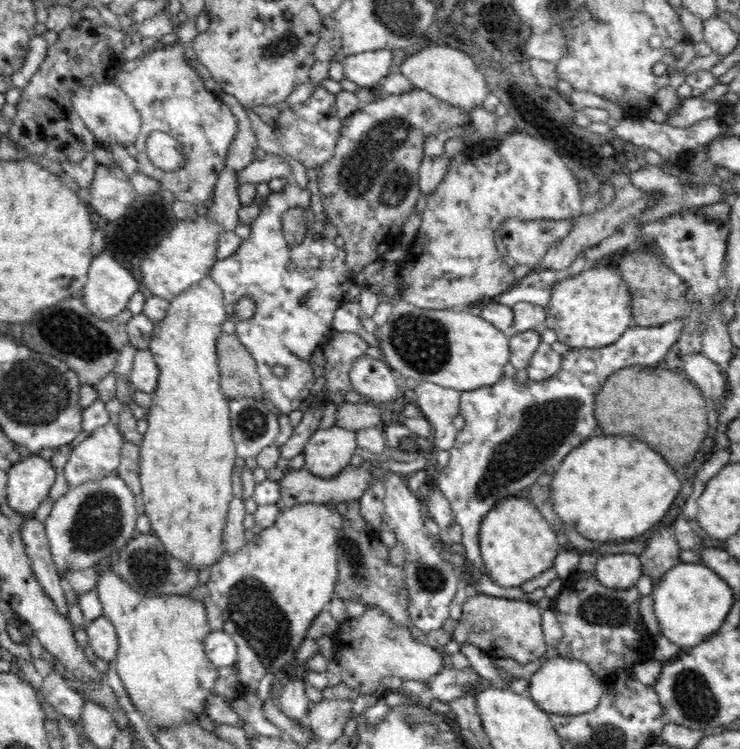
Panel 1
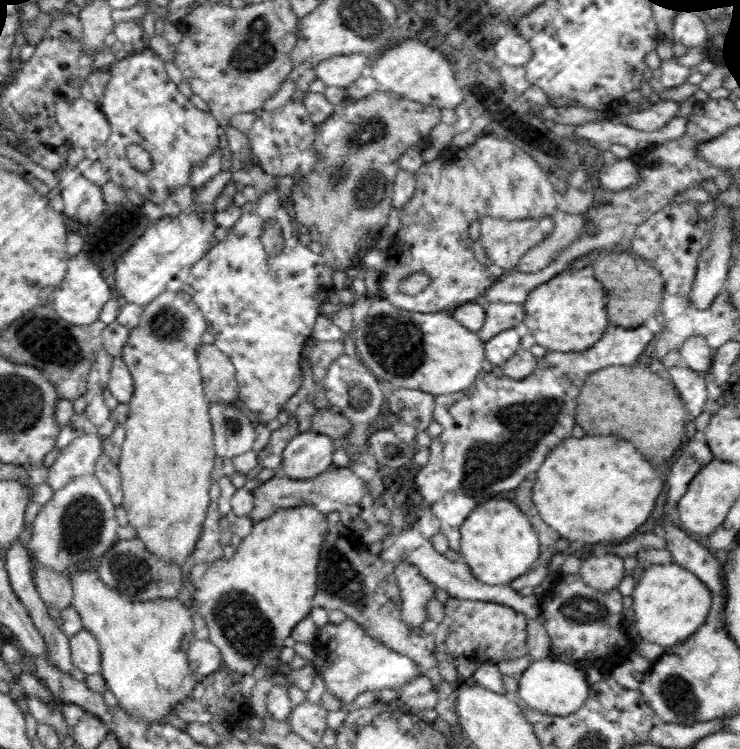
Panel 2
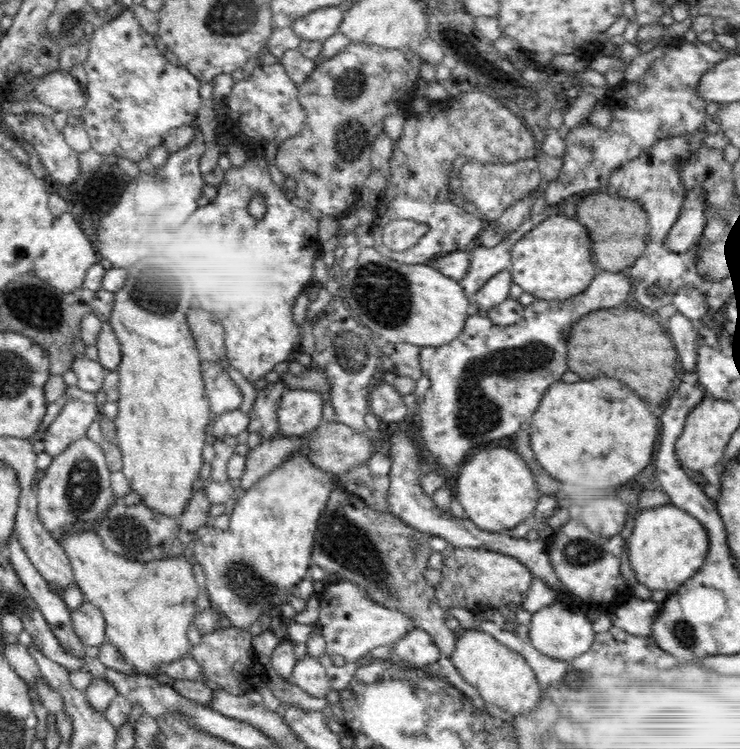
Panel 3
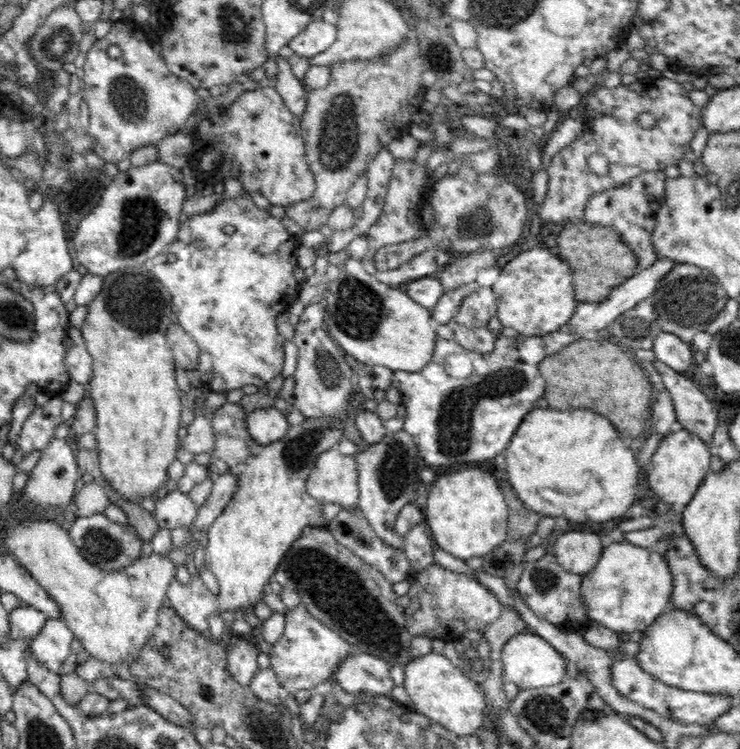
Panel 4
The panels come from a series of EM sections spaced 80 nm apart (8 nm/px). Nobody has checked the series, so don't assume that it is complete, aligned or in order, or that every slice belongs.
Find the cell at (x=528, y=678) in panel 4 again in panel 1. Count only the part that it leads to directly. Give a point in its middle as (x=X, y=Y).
(x=561, y=686)

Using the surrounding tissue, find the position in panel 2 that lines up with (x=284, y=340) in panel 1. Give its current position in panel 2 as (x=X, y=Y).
(x=262, y=347)

